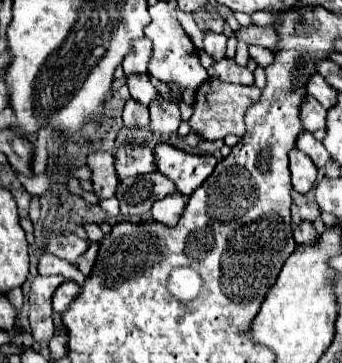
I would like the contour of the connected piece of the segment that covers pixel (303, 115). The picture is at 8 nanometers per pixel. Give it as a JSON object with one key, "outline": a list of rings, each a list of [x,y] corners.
{"outline":[[[308,95],[300,105],[300,121],[302,121],[302,127],[310,133],[324,129],[326,127],[326,109],[314,97]]]}

